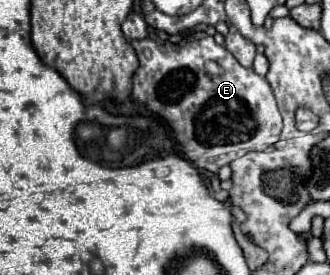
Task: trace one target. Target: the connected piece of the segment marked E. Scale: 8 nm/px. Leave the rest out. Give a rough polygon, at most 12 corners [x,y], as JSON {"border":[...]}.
{"border":[[211,36],[133,40],[133,98],[215,174],[279,140],[269,82]]}

